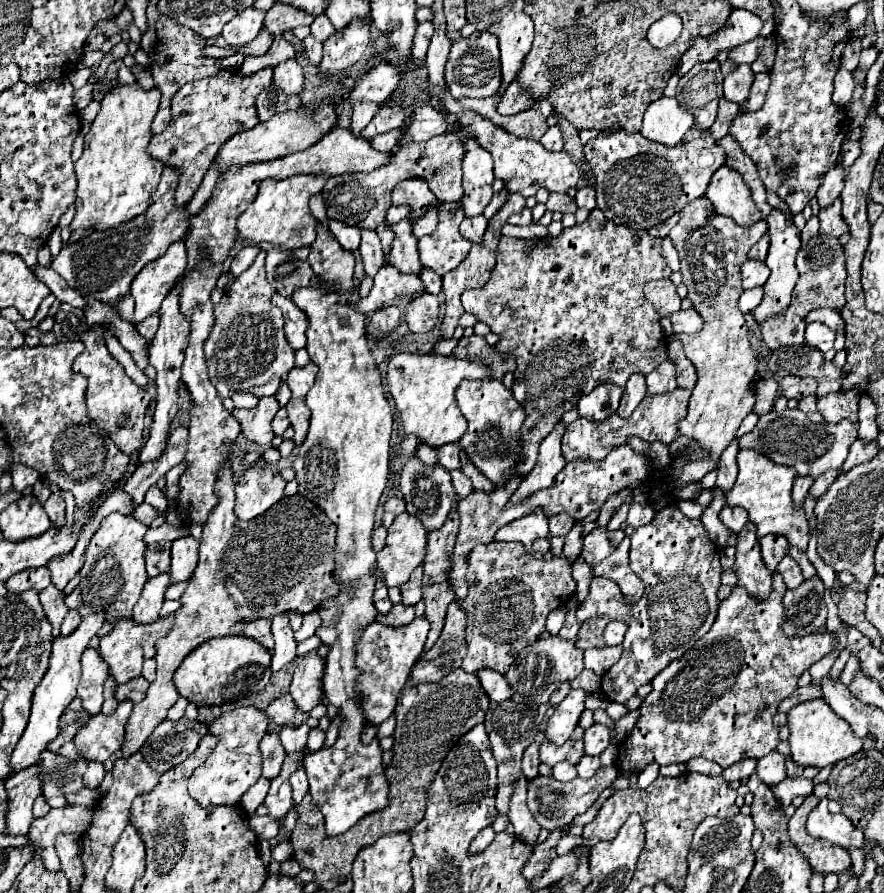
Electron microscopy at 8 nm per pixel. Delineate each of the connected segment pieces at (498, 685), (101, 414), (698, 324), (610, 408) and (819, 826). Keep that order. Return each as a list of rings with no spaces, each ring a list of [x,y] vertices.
[[[480,670],[476,672],[476,676],[480,678],[480,684],[484,686],[492,702],[504,702],[512,698],[512,688],[502,674],[496,674],[494,670]]]
[[[94,326],[88,332],[84,332],[82,342],[84,342],[86,350],[76,358],[74,370],[88,378],[88,392],[86,392],[88,414],[98,426],[102,426],[108,432],[108,436],[116,442],[116,446],[124,454],[132,454],[132,452],[140,450],[142,442],[144,442],[144,436],[142,436],[144,414],[150,404],[150,394],[144,388],[140,388],[138,384],[134,384],[126,376],[122,364],[108,352],[102,326]]]
[[[690,308],[686,312],[680,310],[680,312],[672,314],[670,320],[672,320],[674,334],[694,334],[694,332],[698,332],[704,326],[702,316],[694,308]]]
[[[602,382],[590,394],[580,398],[580,402],[578,402],[580,416],[594,418],[600,422],[600,420],[608,418],[608,414],[616,412],[616,408],[620,404],[620,396],[622,396],[620,386],[616,386],[612,382]]]
[[[820,800],[816,810],[812,810],[806,822],[806,830],[810,836],[824,838],[842,848],[848,848],[848,846],[862,848],[862,842],[864,842],[862,828],[854,826],[844,814],[828,812],[828,800]]]

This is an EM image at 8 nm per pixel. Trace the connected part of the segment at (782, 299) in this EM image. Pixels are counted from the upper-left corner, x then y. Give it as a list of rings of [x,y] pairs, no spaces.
[[[776,208],[766,216],[766,224],[768,224],[768,234],[770,234],[770,250],[766,256],[766,264],[772,270],[772,274],[770,274],[768,282],[764,284],[762,304],[752,312],[756,322],[764,322],[764,318],[768,318],[776,312],[784,312],[784,308],[788,306],[788,302],[792,298],[792,290],[796,286],[796,280],[798,280],[798,270],[794,266],[794,258],[800,248],[800,230],[794,226],[792,220],[786,218],[786,214],[782,210],[776,210]]]

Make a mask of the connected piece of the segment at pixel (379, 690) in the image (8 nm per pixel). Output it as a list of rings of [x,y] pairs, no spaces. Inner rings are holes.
[[[426,616],[414,618],[408,626],[386,626],[380,622],[372,622],[356,644],[356,668],[360,670],[360,676],[356,680],[356,694],[362,708],[362,716],[368,724],[378,726],[388,716],[394,714],[398,692],[404,688],[408,674],[418,660],[418,654],[424,650],[426,634],[430,630],[430,622]]]

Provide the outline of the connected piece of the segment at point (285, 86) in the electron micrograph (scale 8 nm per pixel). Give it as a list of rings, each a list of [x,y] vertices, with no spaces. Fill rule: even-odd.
[[[294,58],[280,62],[278,66],[274,66],[274,82],[286,94],[300,94],[302,92],[302,84],[304,84],[302,66]]]

